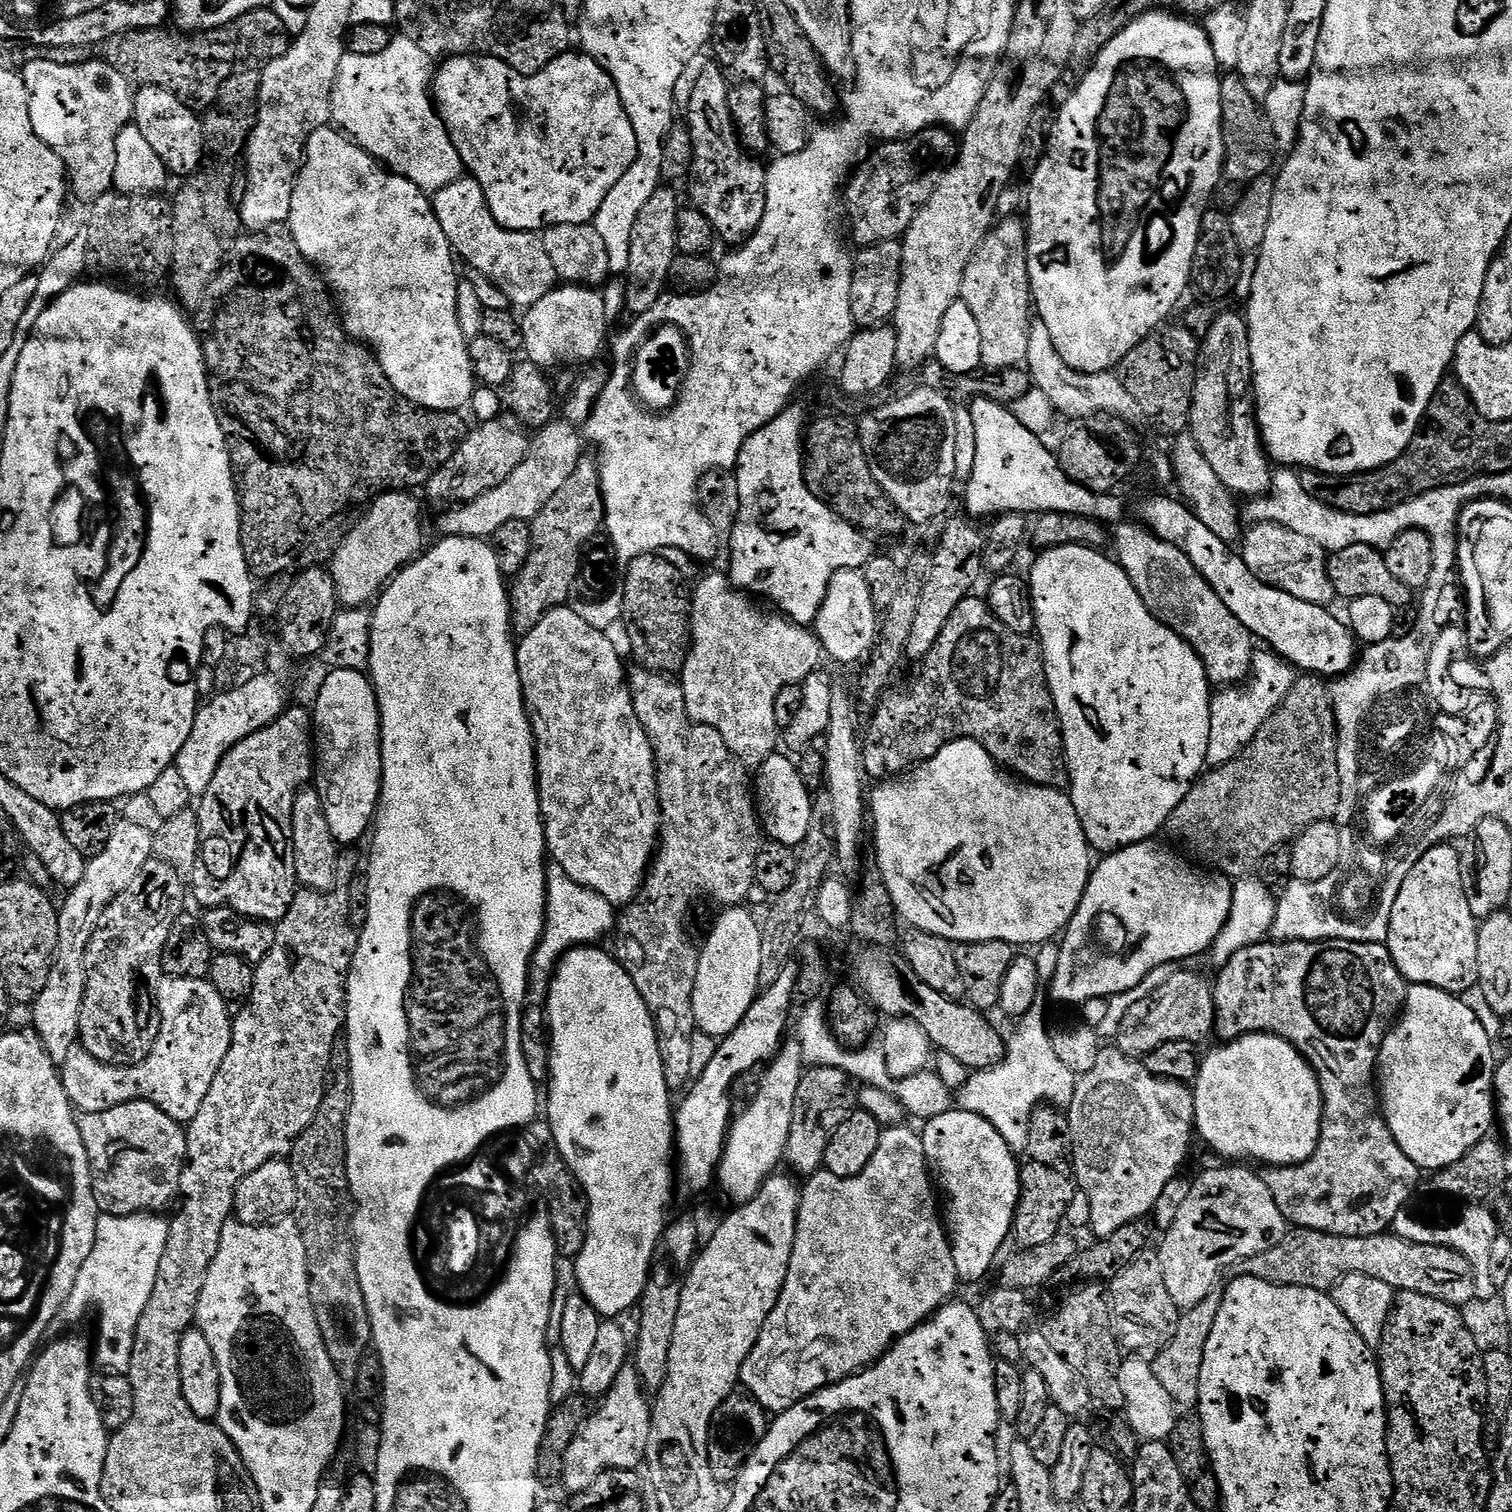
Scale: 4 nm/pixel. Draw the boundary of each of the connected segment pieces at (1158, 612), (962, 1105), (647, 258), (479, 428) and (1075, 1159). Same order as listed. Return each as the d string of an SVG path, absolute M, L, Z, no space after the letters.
M1121 523L1115 529L1116 541L1113 542L1112 548L1120 559L1119 571L1128 572L1126 580L1131 591L1138 594L1138 598L1155 620L1167 626L1174 634L1178 634L1196 652L1204 676L1213 685L1214 683L1216 686L1231 685L1232 672L1228 669L1228 663L1232 660L1236 640L1232 637L1234 621L1226 606L1222 606L1212 588L1200 576L1189 574L1187 571L1179 572L1172 565L1181 563L1179 553L1158 541L1147 531L1136 532L1137 525L1128 523Z
M1028 1014L1023 1017L1024 1040L1009 1042L1008 1049L1004 1052L1004 1061L1001 1064L993 1063L987 1068L973 1071L969 1075L972 1077L961 1086L960 1092L958 1090L955 1093L955 1103L958 1105L959 1111L976 1114L985 1124L989 1124L1008 1146L1023 1145L1026 1139L1028 1117L1032 1115L1033 1110L1041 1107L1045 1102L1052 1106L1067 1105L1073 1099L1072 1091L1076 1088L1075 1082L1077 1081L1074 1079L1074 1075L1055 1057L1049 1046L1049 1035L1044 1034L1044 1024L1034 1015Z
M660 200L643 201L639 212L635 214L632 228L630 228L627 248L627 266L625 275L628 276L628 308L632 314L643 314L648 311L652 303L659 300L665 287L669 266L676 254L677 227L674 226L671 212L665 208Z
M488 418L477 423L460 441L445 464L428 479L426 491L432 500L467 502L481 492L489 492L510 475L524 460L526 436L516 428L503 424L500 418Z
M1119 1051L1099 1053L1093 1062L1093 1068L1082 1076L1083 1082L1088 1083L1088 1088L1094 1095L1100 1096L1096 1100L1096 1104L1076 1104L1072 1102L1067 1105L1066 1111L1066 1136L1070 1141L1070 1163L1072 1166L1072 1175L1074 1184L1077 1189L1082 1191L1083 1199L1088 1201L1090 1206L1090 1232L1093 1232L1096 1238L1103 1238L1109 1233L1122 1229L1128 1225L1135 1225L1139 1216L1147 1214L1148 1210L1153 1206L1159 1205L1160 1195L1164 1193L1166 1187L1171 1180L1177 1179L1181 1175L1180 1167L1184 1164L1184 1159L1188 1156L1188 1147L1194 1141L1194 1121L1192 1118L1192 1098L1189 1089L1183 1083L1171 1082L1169 1079L1159 1079L1149 1075L1144 1071L1139 1063L1133 1062L1129 1057L1121 1054Z

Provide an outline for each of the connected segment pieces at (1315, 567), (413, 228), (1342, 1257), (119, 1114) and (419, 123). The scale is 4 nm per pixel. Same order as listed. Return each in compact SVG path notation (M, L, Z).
M1261 522L1249 527L1248 532L1241 539L1242 546L1238 549L1244 567L1248 570L1259 583L1267 584L1277 588L1282 592L1290 595L1296 601L1304 601L1307 604L1321 605L1325 603L1326 594L1328 595L1329 583L1327 575L1324 573L1326 553L1317 544L1313 544L1309 539L1303 538L1302 535L1296 535L1290 532L1288 528L1275 525L1271 522Z
M325 126L309 134L302 148L304 165L301 168L299 165L292 185L287 235L295 251L303 259L305 256L332 287L345 330L372 347L376 364L388 379L387 387L401 401L417 409L456 412L471 401L474 384L471 379L464 380L466 360L460 357L462 340L454 323L453 309L448 309L448 276L432 250L429 213L400 192L399 183L379 184L360 172L359 166L345 155L349 150L351 145L335 127Z
M1304 1232L1292 1235L1296 1236L1273 1243L1262 1254L1244 1260L1243 1275L1272 1285L1307 1288L1317 1294L1327 1293L1344 1276L1364 1276L1367 1280L1377 1280L1385 1289L1422 1294L1453 1306L1463 1306L1473 1297L1465 1259L1444 1244L1403 1240L1395 1234L1331 1236L1325 1232Z
M133 1102L130 1104L119 1104L110 1110L102 1110L98 1114L83 1113L80 1119L80 1133L78 1139L82 1146L85 1147L86 1154L89 1156L90 1170L92 1171L93 1196L97 1199L97 1206L101 1213L109 1216L130 1216L136 1213L156 1214L159 1208L164 1208L172 1200L172 1195L178 1192L178 1181L182 1176L182 1156L176 1153L176 1147L182 1144L182 1128L175 1120L171 1120L164 1112L159 1112L151 1104L143 1102Z
M394 38L380 54L370 54L369 56L345 54L341 58L340 65L337 68L336 80L332 88L330 120L356 148L358 146L366 155L373 156L376 160L381 160L394 175L401 176L401 178L396 178L399 178L401 181L409 180L414 187L421 188L422 191L428 192L427 194L435 194L439 188L446 187L446 185L452 183L453 180L461 175L462 165L459 154L452 147L452 140L449 139L446 134L440 135L441 137L436 136L436 128L438 132L438 114L434 109L434 102L430 97L430 68L428 72L428 64L429 61L426 57L423 56L422 53L416 49L416 45L407 38Z

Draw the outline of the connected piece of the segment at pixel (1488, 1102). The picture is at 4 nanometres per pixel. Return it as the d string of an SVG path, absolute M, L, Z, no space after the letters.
M1425 984L1419 985L1415 991L1408 992L1404 996L1404 1013L1400 1016L1400 1021L1393 1023L1389 1027L1384 1041L1380 1044L1378 1055L1376 1057L1375 1075L1378 1077L1378 1104L1382 1109L1382 1123L1388 1130L1388 1135L1393 1144L1396 1144L1400 1152L1413 1164L1417 1169L1430 1170L1429 1172L1437 1172L1443 1168L1447 1168L1454 1162L1460 1160L1467 1152L1474 1148L1476 1144L1485 1139L1486 1132L1484 1127L1488 1123L1493 1123L1494 1108L1492 1105L1491 1095L1480 1089L1480 1080L1478 1078L1478 1044L1476 1036L1472 1030L1470 1023L1462 1020L1460 1012L1456 1009L1456 1004L1451 995L1437 988L1431 988Z

